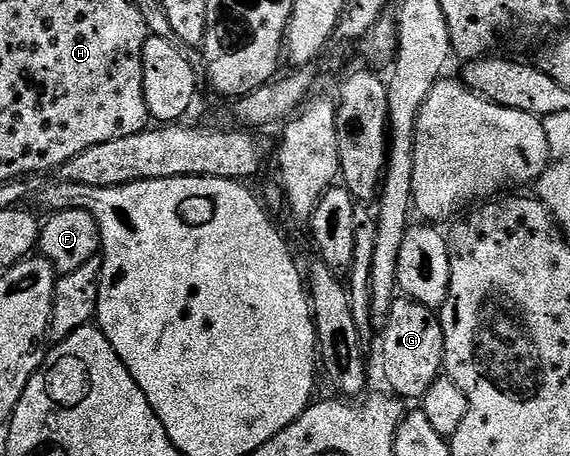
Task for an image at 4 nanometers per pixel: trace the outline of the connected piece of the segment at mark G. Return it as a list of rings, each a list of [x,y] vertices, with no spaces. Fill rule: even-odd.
[[[408,298],[394,299],[381,336],[381,360],[385,363],[385,380],[402,401],[420,401],[442,375],[445,367],[445,339],[440,315],[434,309]]]

